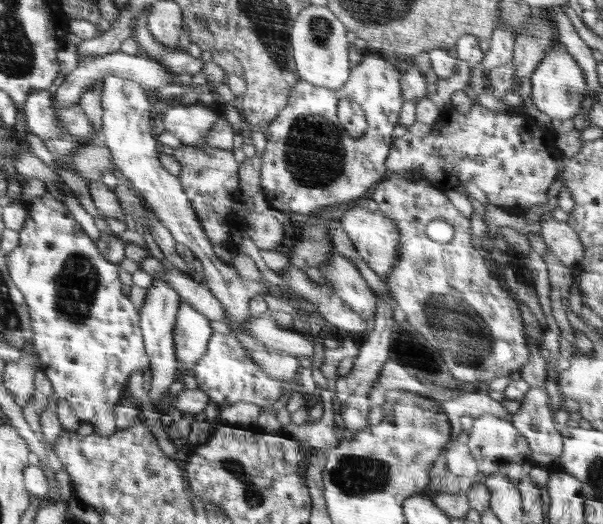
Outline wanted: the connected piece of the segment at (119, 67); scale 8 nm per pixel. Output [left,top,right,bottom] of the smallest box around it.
[53,50,177,110]

